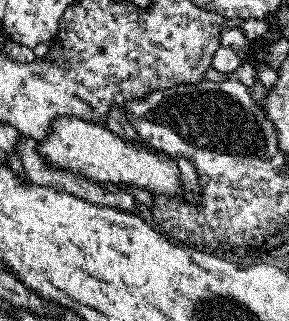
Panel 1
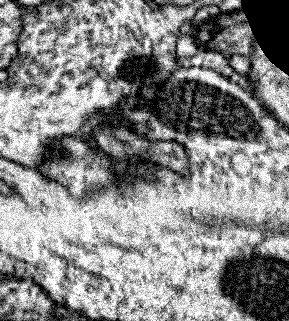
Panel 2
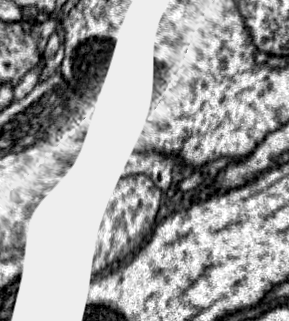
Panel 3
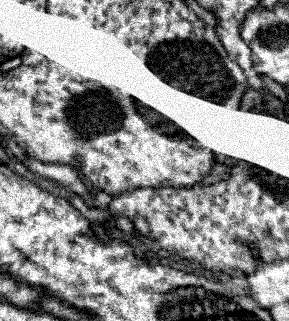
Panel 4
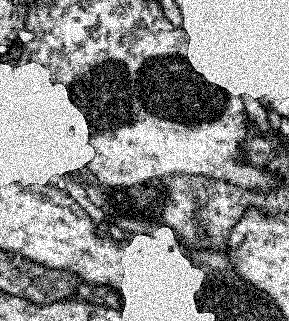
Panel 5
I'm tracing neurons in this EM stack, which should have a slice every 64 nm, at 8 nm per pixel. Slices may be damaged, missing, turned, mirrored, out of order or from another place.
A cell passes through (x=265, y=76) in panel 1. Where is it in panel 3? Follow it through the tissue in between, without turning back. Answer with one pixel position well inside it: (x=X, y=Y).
(x=5, y=92)

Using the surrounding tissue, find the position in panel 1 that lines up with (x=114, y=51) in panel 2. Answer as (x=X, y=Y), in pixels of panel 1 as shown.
(x=142, y=56)

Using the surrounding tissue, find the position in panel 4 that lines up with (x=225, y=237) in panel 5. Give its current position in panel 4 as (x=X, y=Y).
(x=218, y=248)

